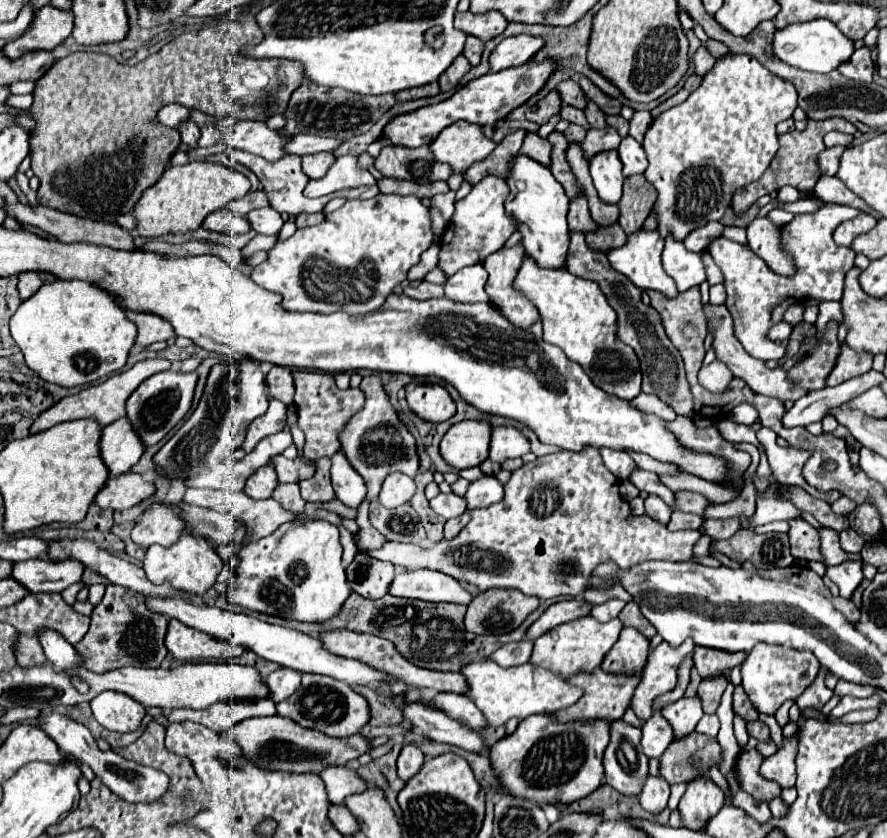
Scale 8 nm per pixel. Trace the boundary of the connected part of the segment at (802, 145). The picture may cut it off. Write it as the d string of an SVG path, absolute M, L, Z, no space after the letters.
M827 118L827 120L809 120L807 128L803 132L789 132L789 134L781 134L779 136L779 152L775 154L773 162L769 164L769 168L765 170L765 174L747 184L745 188L737 190L735 196L733 196L733 210L735 212L745 212L759 196L763 194L771 194L775 190L779 190L781 186L785 184L791 184L791 186L797 186L795 182L799 182L799 190L813 190L817 180L821 178L821 170L817 166L817 156L825 150L825 142L823 142L823 136L831 130L841 130L841 132L847 132L847 134L855 134L857 128L847 122L845 118Z

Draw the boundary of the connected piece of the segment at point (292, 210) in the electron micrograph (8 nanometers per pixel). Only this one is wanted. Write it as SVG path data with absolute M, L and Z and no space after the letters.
M231 150L229 152L231 158L239 164L245 164L249 170L255 172L255 176L259 178L259 182L263 184L263 190L267 192L267 198L269 198L269 204L271 208L275 208L279 214L287 214L287 216L297 216L301 212L321 212L325 208L325 204L335 196L335 194L327 194L327 196L321 196L321 198L305 198L303 196L303 188L307 184L307 174L303 172L301 168L301 156L285 156L285 158L279 158L277 162L265 162L265 158L257 158L257 154L249 154L245 150Z

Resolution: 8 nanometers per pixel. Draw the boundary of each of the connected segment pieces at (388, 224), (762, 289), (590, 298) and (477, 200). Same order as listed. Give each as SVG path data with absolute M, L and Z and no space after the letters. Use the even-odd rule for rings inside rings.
M377 194L371 200L353 198L347 200L339 210L325 214L325 220L321 224L297 230L291 238L279 240L269 250L269 258L263 264L255 266L251 280L265 290L281 294L283 308L291 312L333 314L343 310L353 316L369 314L373 310L379 310L393 288L407 278L409 268L415 266L421 254L435 242L437 236L433 234L429 208L423 206L419 198L399 194Z
M821 202L811 214L797 214L789 224L781 226L781 246L783 252L793 256L797 272L793 276L775 274L763 258L759 258L747 244L739 244L727 238L717 238L709 246L709 254L721 268L727 290L727 306L733 314L734 333L743 348L759 360L779 360L785 356L785 346L777 346L767 338L767 332L775 322L783 320L783 314L793 304L803 304L809 298L839 300L843 294L843 280L849 268L853 268L855 252L851 248L841 248L833 242L833 230L843 222L859 216L861 210L845 204Z
M525 256L513 286L537 306L543 322L543 340L559 346L569 360L581 364L595 386L623 400L631 400L641 392L637 354L617 338L617 314L611 310L605 294L601 294L595 282L569 274L567 266L543 270Z
M489 174L481 182L477 182L477 186L473 186L473 190L465 198L455 202L455 214L453 214L445 234L439 240L439 244L441 244L439 268L443 268L443 272L447 276L455 274L457 270L461 270L465 266L483 262L497 248L503 248L505 240L515 232L515 226L507 218L505 208L503 208L507 194L509 194L509 186L505 184L505 180Z

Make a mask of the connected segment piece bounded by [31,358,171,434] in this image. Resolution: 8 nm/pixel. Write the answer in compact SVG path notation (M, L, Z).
M143 360L143 362L137 362L131 370L125 370L121 374L115 374L111 376L109 380L105 380L103 384L97 384L97 386L91 386L91 388L85 388L81 390L79 394L73 394L73 396L67 396L63 398L61 402L57 402L55 406L51 406L49 410L41 412L39 418L33 422L31 426L31 434L37 434L37 432L43 432L43 430L49 430L51 426L55 424L61 424L61 422L67 422L67 420L79 420L79 418L93 418L99 422L99 426L103 428L105 424L111 424L115 420L119 420L121 416L125 416L125 400L131 396L131 392L149 376L157 374L157 372L163 372L163 370L169 370L171 368L171 362L169 360Z

